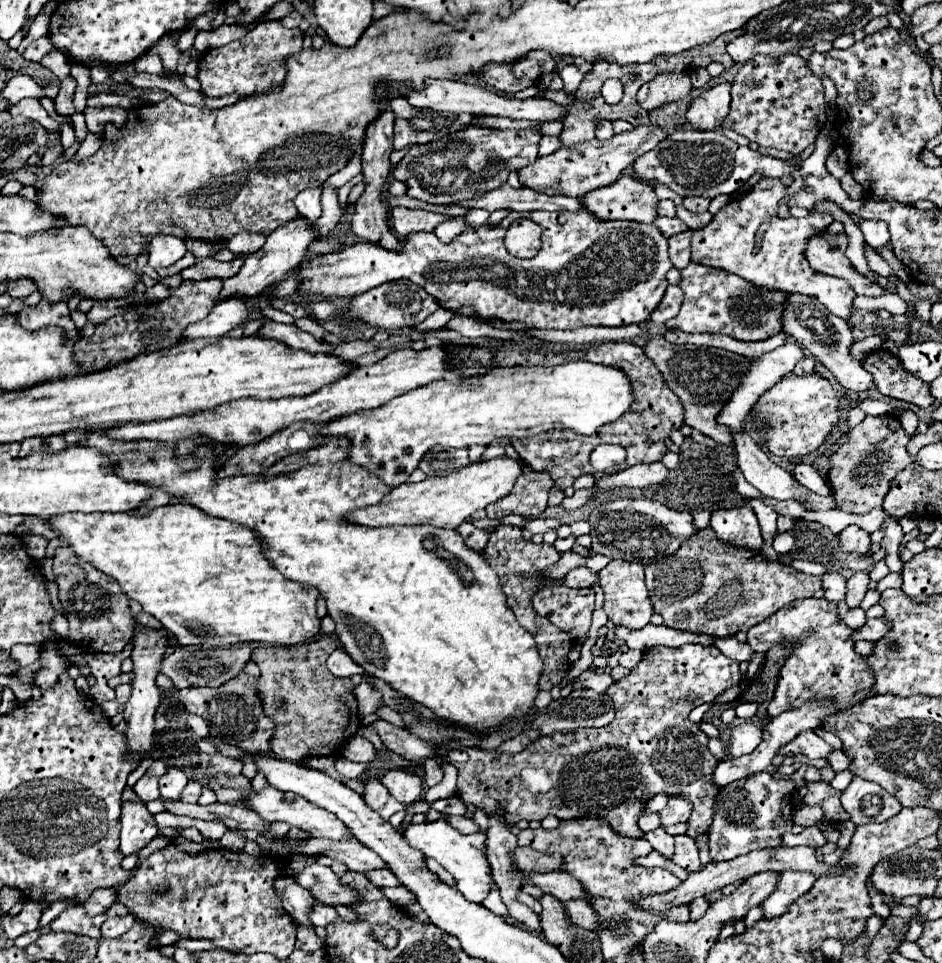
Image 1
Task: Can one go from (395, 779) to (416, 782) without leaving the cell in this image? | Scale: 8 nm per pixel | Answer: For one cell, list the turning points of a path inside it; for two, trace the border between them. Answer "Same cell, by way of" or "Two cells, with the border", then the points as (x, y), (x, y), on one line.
Same cell, by way of (406, 782)

